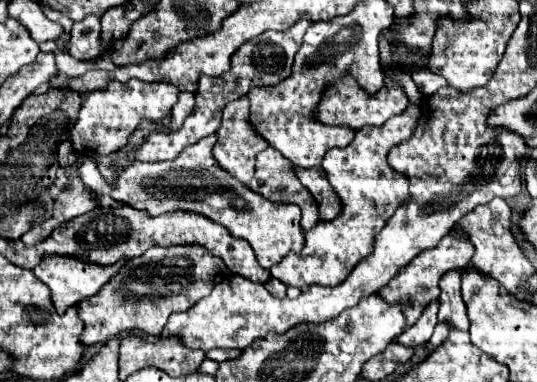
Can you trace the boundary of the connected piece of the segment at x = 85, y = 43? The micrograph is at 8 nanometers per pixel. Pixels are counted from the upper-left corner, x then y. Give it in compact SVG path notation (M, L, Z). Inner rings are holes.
M87 16L73 24L71 30L71 48L69 54L77 60L91 60L101 52L99 42L99 16Z

